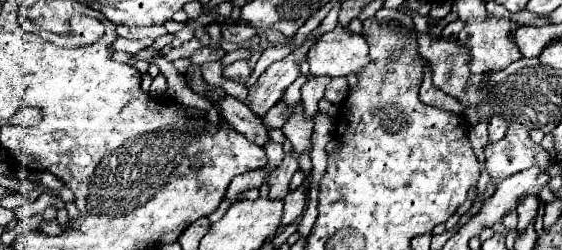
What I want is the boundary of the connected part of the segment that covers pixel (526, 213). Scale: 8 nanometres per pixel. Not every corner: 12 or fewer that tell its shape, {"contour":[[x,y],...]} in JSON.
{"contour":[[523,197],[517,205],[517,233],[537,221],[537,197]]}

